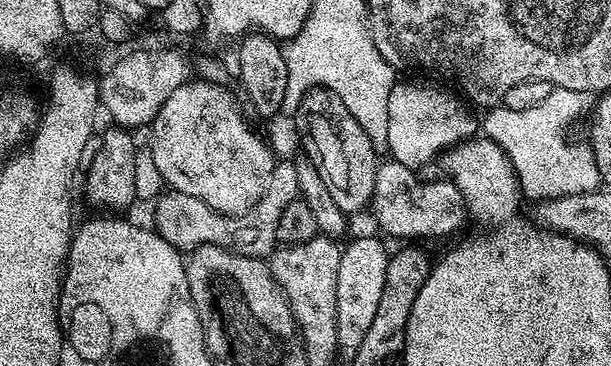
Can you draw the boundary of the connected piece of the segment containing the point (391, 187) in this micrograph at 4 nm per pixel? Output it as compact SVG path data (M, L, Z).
M381 161L376 167L370 214L388 234L396 238L444 238L469 217L462 192L450 181L420 183L413 171L400 162Z

